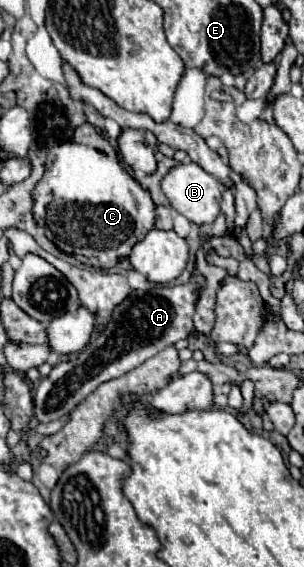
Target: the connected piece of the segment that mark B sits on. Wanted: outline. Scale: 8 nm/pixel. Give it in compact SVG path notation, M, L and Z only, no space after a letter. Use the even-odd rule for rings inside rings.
M190 161L190 163L178 163L176 167L172 167L168 175L162 179L162 191L168 197L170 205L196 225L212 223L220 213L222 183L214 179L210 173L206 173L198 163Z

